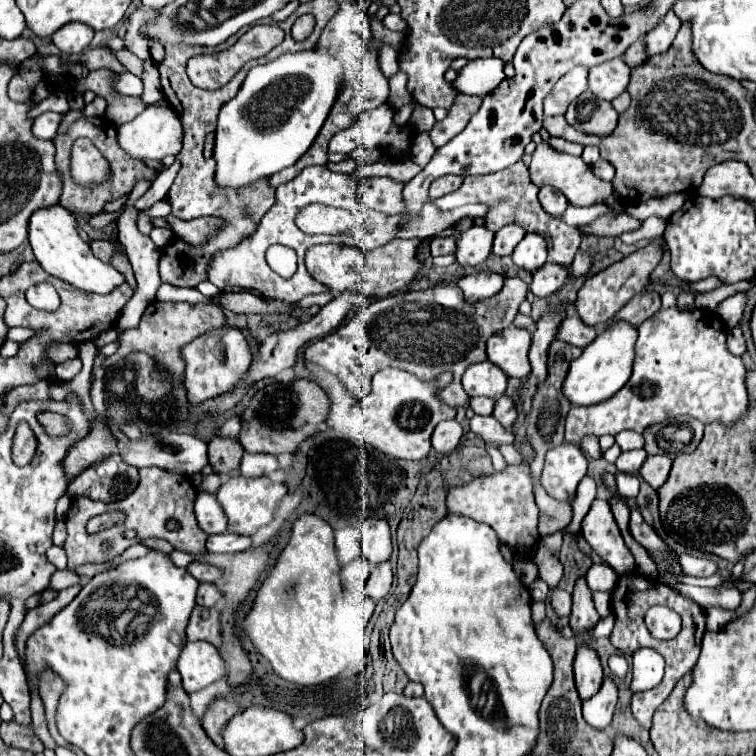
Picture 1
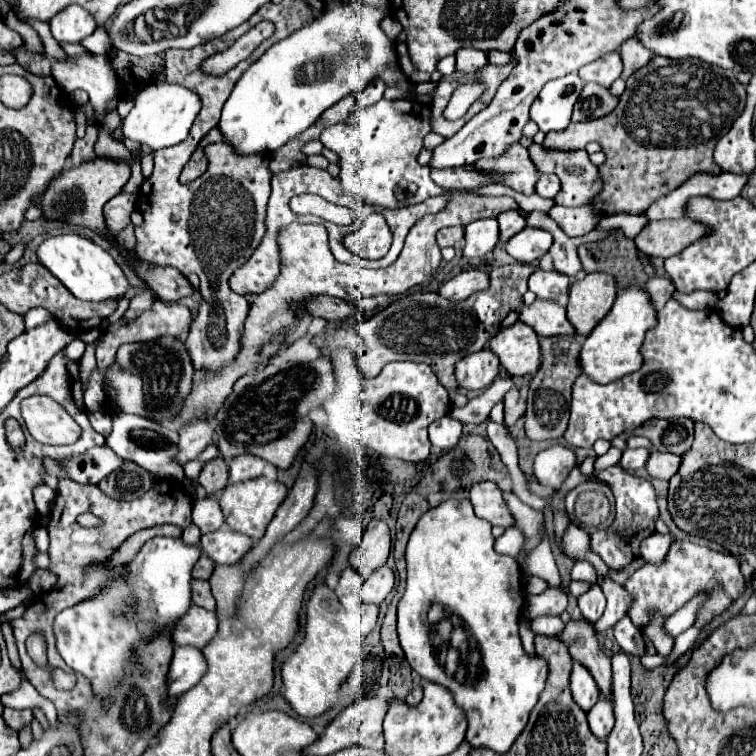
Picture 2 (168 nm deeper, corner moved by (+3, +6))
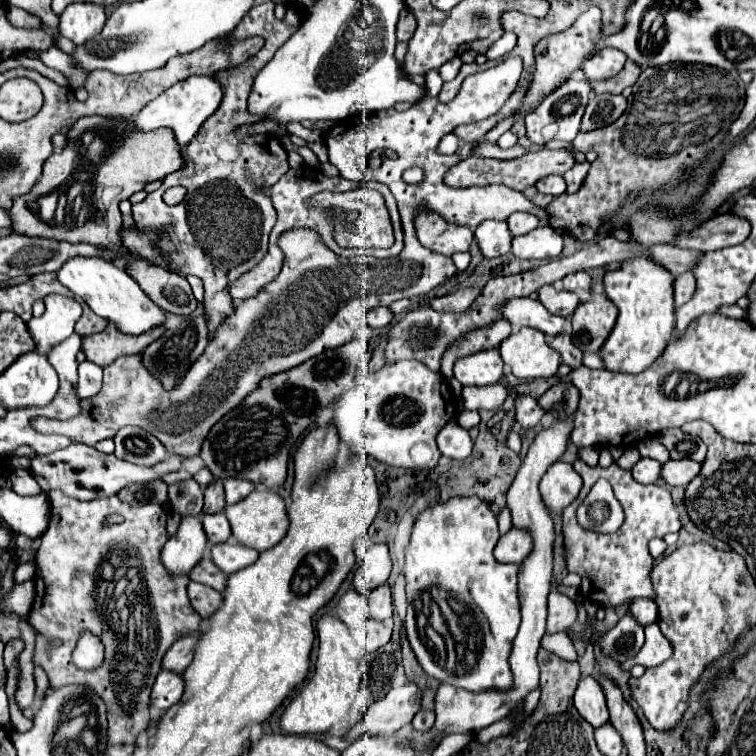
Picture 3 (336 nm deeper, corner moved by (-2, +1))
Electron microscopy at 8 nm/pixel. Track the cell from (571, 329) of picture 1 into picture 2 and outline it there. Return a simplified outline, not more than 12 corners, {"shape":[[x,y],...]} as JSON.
{"shape":[[536,298],[518,318],[538,336],[574,334],[566,308]]}

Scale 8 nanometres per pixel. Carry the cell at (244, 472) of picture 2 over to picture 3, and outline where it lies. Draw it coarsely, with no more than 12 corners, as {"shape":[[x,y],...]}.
{"shape":[[225,479],[227,505],[241,501],[255,489],[247,479]]}

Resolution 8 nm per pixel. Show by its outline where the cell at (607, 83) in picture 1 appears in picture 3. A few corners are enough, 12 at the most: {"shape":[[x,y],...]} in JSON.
{"shape":[[605,47],[583,65],[587,81],[623,69],[625,53]]}

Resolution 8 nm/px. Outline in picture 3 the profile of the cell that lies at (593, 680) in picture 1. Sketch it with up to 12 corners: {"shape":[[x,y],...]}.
{"shape":[[581,677],[573,703],[593,727],[609,721],[597,679]]}

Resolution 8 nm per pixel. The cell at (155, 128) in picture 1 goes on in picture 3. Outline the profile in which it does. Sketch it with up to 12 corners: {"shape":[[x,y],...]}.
{"shape":[[211,75],[175,83],[133,117],[183,147],[223,99]]}

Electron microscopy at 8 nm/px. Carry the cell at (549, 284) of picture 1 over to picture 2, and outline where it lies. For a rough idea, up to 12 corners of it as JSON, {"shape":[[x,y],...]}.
{"shape":[[536,270],[528,288],[542,300],[568,294],[568,276]]}

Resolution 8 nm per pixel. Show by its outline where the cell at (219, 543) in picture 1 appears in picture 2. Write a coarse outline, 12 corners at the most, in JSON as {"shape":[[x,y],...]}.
{"shape":[[230,528],[200,538],[204,552],[232,566],[252,550],[252,538]]}

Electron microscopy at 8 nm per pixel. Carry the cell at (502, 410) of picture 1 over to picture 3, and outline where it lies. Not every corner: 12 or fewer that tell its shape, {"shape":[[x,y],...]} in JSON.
{"shape":[[531,395],[515,397],[515,421],[535,427],[543,417]]}

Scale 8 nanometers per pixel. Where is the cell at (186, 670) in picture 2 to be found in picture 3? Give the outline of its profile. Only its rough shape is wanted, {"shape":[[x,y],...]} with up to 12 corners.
{"shape":[[161,671],[151,705],[167,711],[185,691],[183,673]]}

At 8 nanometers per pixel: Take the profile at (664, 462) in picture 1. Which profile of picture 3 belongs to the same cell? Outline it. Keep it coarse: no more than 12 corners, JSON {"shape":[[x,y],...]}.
{"shape":[[669,459],[661,467],[667,485],[689,483],[701,469],[693,459]]}

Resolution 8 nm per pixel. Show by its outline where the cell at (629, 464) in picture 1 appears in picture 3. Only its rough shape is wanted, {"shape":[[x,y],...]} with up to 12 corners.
{"shape":[[639,459],[631,469],[635,481],[655,483],[661,465]]}

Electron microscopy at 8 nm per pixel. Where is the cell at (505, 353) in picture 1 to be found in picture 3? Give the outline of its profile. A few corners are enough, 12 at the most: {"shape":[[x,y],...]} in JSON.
{"shape":[[521,329],[499,345],[513,375],[553,377],[561,357],[537,329]]}

